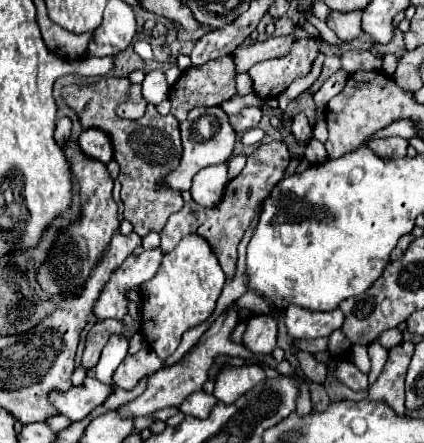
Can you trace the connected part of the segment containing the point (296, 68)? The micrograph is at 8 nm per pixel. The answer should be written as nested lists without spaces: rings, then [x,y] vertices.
[[[296,40],[290,54],[256,64],[248,72],[254,82],[254,94],[260,98],[274,98],[282,94],[296,78],[310,72],[316,56],[318,44],[314,40]]]

